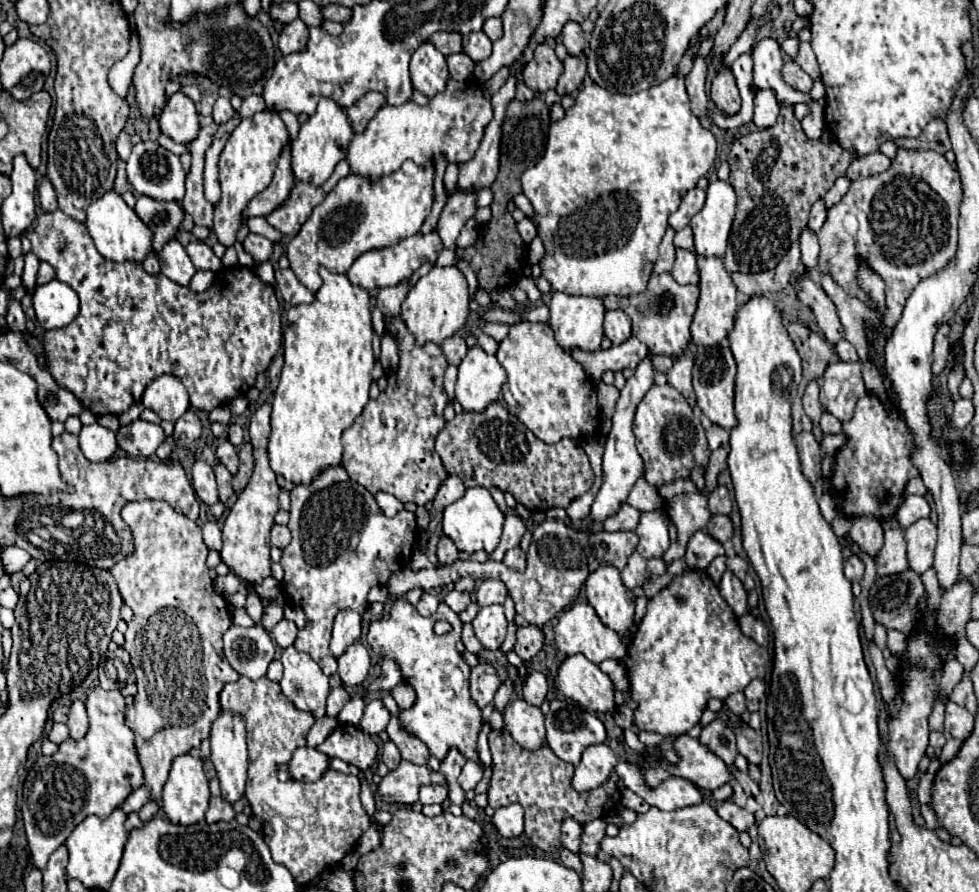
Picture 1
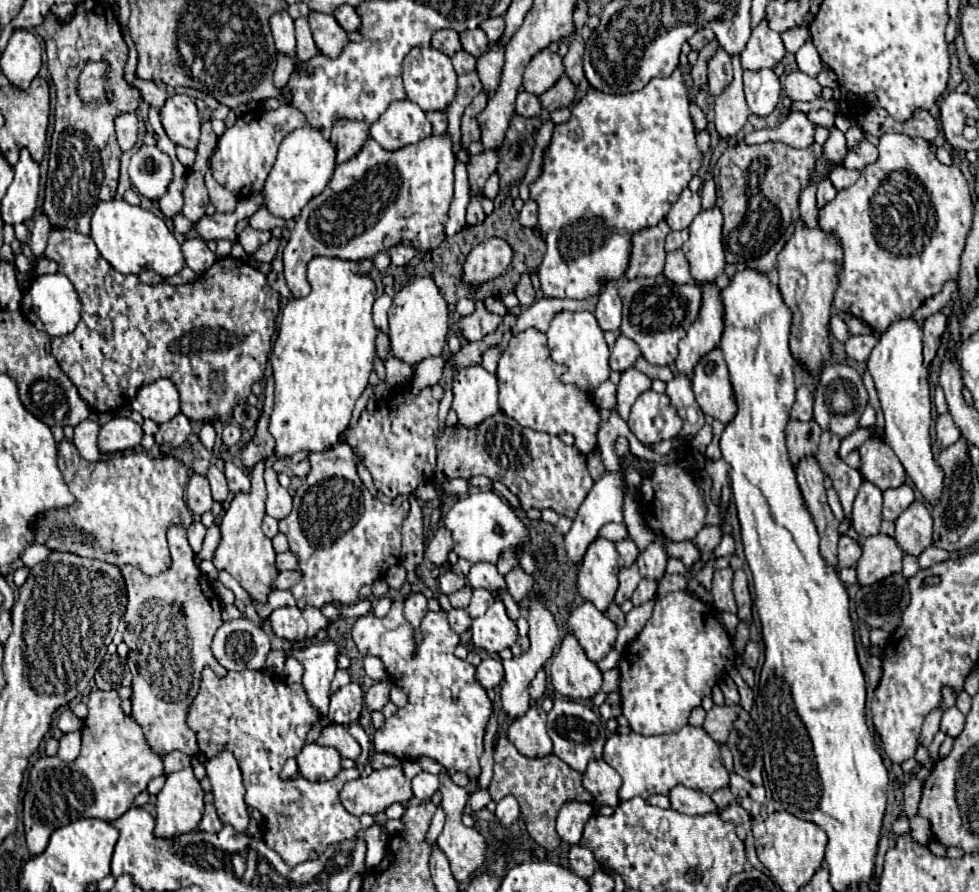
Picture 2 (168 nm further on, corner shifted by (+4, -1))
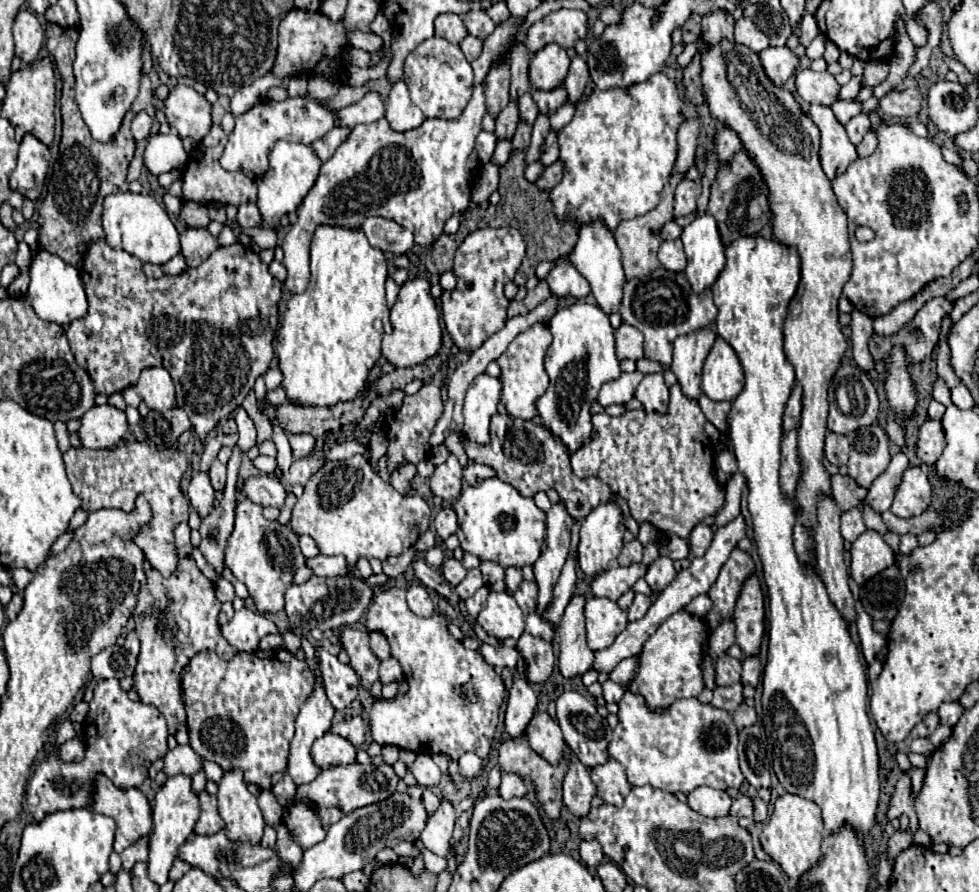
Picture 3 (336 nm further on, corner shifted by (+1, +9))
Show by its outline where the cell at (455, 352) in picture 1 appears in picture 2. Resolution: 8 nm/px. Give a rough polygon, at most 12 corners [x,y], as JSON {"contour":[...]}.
{"contour":[[443,356],[427,358],[415,366],[413,394],[435,386],[443,376]]}

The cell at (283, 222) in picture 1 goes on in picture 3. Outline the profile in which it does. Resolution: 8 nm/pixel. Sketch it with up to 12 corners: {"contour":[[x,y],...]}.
{"contour":[[220,124],[198,144],[182,198],[210,204],[256,202],[256,182],[218,164]]}

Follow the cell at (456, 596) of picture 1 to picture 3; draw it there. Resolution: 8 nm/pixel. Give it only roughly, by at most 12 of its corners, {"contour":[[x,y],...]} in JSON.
{"contour":[[478,568],[468,570],[454,590],[462,600],[470,598],[484,586]]}

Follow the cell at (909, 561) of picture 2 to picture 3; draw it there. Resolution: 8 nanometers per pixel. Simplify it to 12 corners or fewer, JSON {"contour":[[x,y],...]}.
{"contour":[[912,534],[900,538],[900,552],[904,556],[918,548],[918,540]]}

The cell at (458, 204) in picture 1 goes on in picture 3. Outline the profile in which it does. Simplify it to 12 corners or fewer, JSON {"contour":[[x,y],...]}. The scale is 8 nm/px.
{"contour":[[512,102],[498,114],[496,140],[512,138],[518,106]]}

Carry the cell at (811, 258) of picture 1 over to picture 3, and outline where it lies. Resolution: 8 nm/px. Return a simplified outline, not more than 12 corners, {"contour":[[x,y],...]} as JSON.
{"contour":[[838,100],[832,108],[836,120],[846,126],[860,114],[856,100]]}

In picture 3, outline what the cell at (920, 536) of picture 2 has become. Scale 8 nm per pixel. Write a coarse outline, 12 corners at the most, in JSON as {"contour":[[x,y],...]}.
{"contour":[[908,468],[890,512],[912,518],[930,506],[930,482]]}

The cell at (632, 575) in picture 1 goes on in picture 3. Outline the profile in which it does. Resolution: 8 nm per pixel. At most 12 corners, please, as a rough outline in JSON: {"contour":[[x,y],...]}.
{"contour":[[642,562],[620,566],[592,582],[592,594],[618,600],[644,576]]}

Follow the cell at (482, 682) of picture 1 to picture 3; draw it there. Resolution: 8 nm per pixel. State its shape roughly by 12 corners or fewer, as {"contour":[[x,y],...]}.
{"contour":[[482,644],[480,654],[498,670],[516,668],[521,655],[503,644]]}

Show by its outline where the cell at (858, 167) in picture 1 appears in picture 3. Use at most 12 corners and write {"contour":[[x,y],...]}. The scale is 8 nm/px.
{"contour":[[858,114],[846,124],[846,134],[854,146],[872,128],[870,118]]}

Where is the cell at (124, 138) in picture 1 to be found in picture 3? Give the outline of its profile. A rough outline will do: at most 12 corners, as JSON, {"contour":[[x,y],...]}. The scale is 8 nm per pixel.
{"contour":[[138,112],[130,124],[132,136],[144,140],[150,134],[152,118]]}

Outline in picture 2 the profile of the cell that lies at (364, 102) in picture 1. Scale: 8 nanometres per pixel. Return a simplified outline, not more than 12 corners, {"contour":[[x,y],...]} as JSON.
{"contour":[[339,120],[331,130],[337,164],[365,144],[367,122]]}

